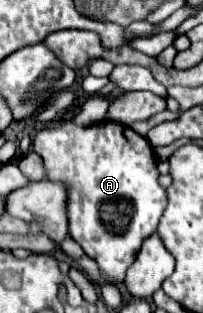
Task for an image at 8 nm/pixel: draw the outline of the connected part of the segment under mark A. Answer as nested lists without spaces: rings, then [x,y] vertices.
[[[103,120],[101,124],[87,128],[81,128],[73,122],[63,122],[59,126],[39,130],[33,140],[33,152],[37,152],[43,160],[45,178],[63,182],[69,188],[69,236],[85,250],[89,258],[99,264],[99,270],[105,278],[121,284],[127,268],[133,264],[137,252],[141,250],[143,240],[157,230],[159,218],[167,204],[165,188],[161,188],[157,182],[157,160],[147,138],[113,120]]]

